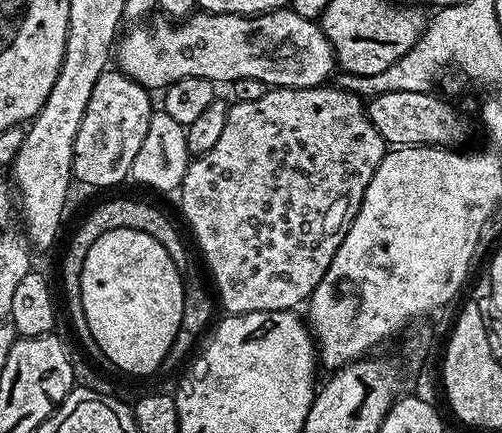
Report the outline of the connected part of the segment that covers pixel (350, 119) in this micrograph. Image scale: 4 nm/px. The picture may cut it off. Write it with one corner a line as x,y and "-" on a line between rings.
334,84
313,86
312,88
270,88
260,100
247,102
235,101
230,106
228,120
224,120
224,133
220,140
208,148
208,152
197,155
184,172
184,180
180,187
182,194
182,214
210,265
210,274
214,277
213,289
217,301
226,309
227,315
247,314
248,312
280,312
294,310
305,303
310,293
324,280
324,272
328,272
328,264
332,264
332,256
340,248
352,220
358,214
360,204
364,200
364,192
380,164
380,160
388,152
388,145
380,132
372,124
367,114
367,107
359,95
351,94
349,90
339,88

